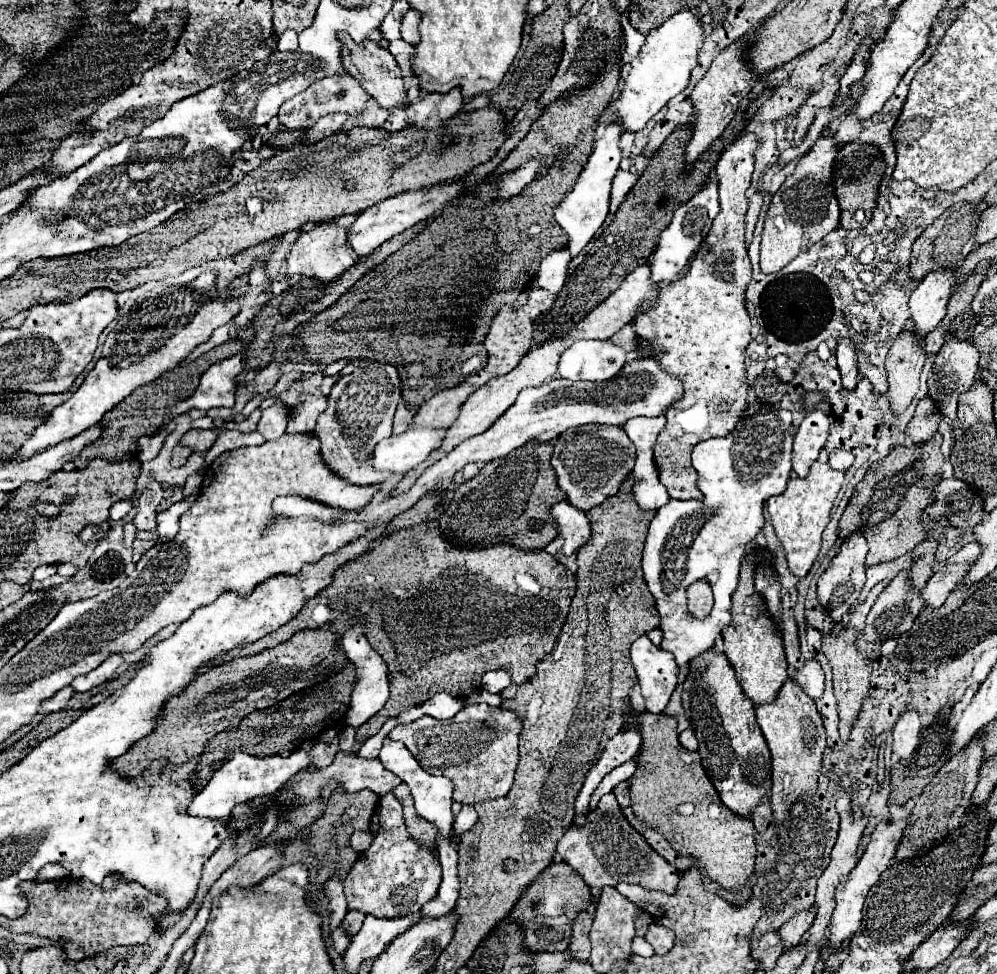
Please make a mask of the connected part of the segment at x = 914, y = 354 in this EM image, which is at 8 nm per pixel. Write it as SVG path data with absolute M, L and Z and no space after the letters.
M903 330L889 350L885 368L889 378L889 400L895 414L901 414L919 390L919 374L927 360L923 344L925 342L919 340L913 330Z

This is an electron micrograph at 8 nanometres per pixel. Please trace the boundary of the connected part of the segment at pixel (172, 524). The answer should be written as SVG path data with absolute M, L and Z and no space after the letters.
M189 496L189 498L173 504L171 508L163 510L161 514L157 514L157 528L153 532L137 530L136 538L153 542L159 540L159 536L173 538L179 532L179 518L181 518L181 514L191 508L191 502L195 502L195 498L197 496Z

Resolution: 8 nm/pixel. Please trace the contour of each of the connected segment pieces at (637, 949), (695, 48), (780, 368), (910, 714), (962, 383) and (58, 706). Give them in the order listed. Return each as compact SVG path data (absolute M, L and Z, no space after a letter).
M633 938L633 944L631 944L631 950L633 954L639 954L639 956L653 956L653 948L649 942L645 942L643 938Z
M689 10L671 16L665 24L651 30L639 54L631 60L627 76L621 78L621 90L609 100L595 126L619 122L625 132L639 132L645 124L689 84L689 74L697 66L699 48L703 46L703 22Z
M779 354L777 358L775 358L775 362L777 362L777 374L779 374L779 378L783 380L783 382L789 382L791 378L793 378L793 374L795 374L795 368L789 364L789 356L787 354Z
M911 708L903 710L893 730L893 754L897 760L903 760L903 762L911 760L920 742L921 730L917 710L911 710Z
M947 340L943 344L943 348L939 350L939 354L935 356L933 368L929 372L929 396L935 400L935 404L939 406L939 412L943 416L949 416L949 422L953 424L955 420L955 410L957 410L957 398L961 392L969 390L971 384L975 382L975 374L977 374L977 362L979 362L979 352L975 348L973 342L969 340Z
M67 686L67 688L61 690L61 694L57 694L55 698L51 698L51 700L47 700L47 702L43 702L45 716L51 714L51 712L59 712L59 710L63 710L63 708L67 706L67 702L69 702L69 698L71 698L73 694L75 694L75 690L73 690L71 686Z

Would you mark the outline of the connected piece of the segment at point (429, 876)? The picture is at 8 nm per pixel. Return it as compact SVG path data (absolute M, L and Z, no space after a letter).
M395 794L381 796L377 806L379 830L369 850L353 864L345 878L345 896L351 910L361 910L377 918L399 918L421 910L425 902L437 896L441 884L441 864L437 854L415 842L405 828L403 806Z

